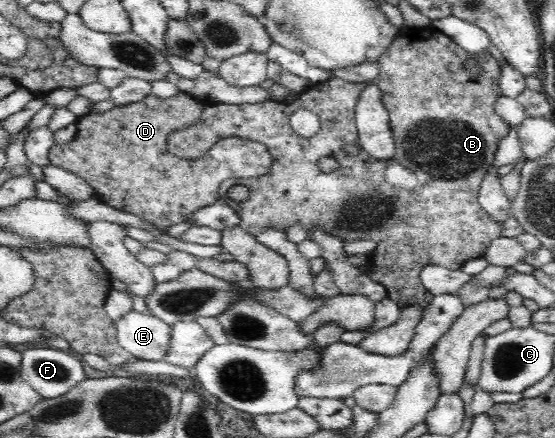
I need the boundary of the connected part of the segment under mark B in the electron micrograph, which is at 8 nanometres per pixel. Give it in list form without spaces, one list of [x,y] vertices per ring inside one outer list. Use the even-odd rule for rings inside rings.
[[[431,26],[416,28],[413,35],[397,37],[387,47],[387,51],[383,51],[379,63],[380,75],[371,84],[381,90],[385,110],[390,115],[396,150],[389,161],[373,159],[362,147],[357,155],[341,151],[341,146],[345,143],[359,144],[356,108],[360,94],[369,84],[356,85],[339,78],[313,83],[310,88],[298,93],[297,99],[289,106],[283,106],[277,101],[204,105],[197,123],[169,134],[167,149],[178,157],[197,160],[220,139],[237,136],[262,143],[271,154],[271,170],[265,176],[257,178],[225,180],[219,188],[220,200],[231,206],[241,218],[239,226],[254,236],[269,226],[286,231],[293,224],[303,224],[308,237],[311,237],[317,226],[321,226],[343,243],[350,239],[371,239],[376,243],[376,248],[367,267],[363,267],[363,272],[387,288],[387,297],[399,309],[405,305],[420,305],[423,313],[429,304],[424,299],[426,287],[420,280],[420,271],[429,264],[459,270],[464,261],[483,256],[493,239],[501,236],[501,231],[505,229],[505,224],[493,220],[478,202],[481,182],[493,167],[497,144],[510,130],[510,125],[495,110],[502,95],[499,83],[502,69],[488,52],[473,56]],[[468,59],[473,59],[482,68],[479,75],[466,71],[464,64]],[[302,108],[319,116],[319,133],[313,137],[301,137],[291,127],[291,115]],[[325,158],[333,158],[339,163],[337,172],[322,173],[317,163]],[[391,163],[403,163],[417,175],[415,189],[393,187],[385,181],[385,167]],[[232,185],[246,185],[249,188],[250,194],[246,201],[235,202],[229,198],[227,189]]]

